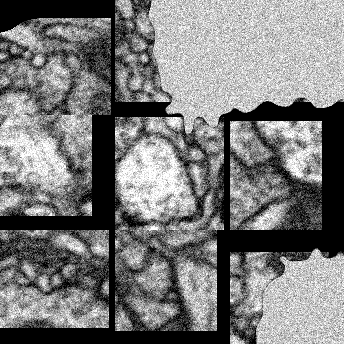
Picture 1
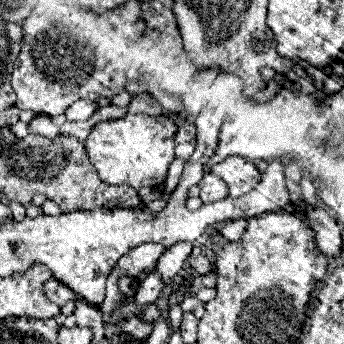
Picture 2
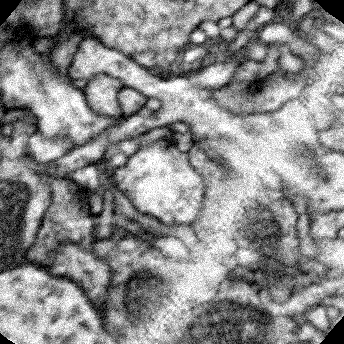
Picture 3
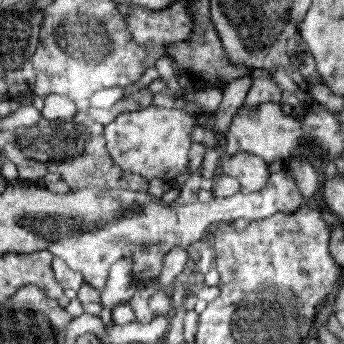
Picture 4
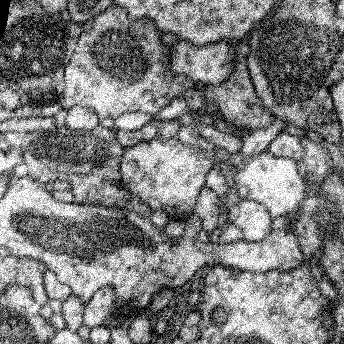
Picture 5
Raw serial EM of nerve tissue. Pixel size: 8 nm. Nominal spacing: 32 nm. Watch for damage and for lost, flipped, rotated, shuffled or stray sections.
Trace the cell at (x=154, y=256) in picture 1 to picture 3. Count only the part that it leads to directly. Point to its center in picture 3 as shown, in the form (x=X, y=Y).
(x=101, y=90)

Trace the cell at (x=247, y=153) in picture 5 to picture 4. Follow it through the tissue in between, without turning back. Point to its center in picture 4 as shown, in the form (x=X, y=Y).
(x=91, y=229)

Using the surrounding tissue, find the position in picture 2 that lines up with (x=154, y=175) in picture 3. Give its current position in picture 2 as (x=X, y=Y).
(x=145, y=151)

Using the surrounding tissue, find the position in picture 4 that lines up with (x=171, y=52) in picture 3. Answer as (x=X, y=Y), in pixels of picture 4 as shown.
(x=222, y=248)

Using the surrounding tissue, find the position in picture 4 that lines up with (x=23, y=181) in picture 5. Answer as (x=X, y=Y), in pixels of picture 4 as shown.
(x=15, y=178)

